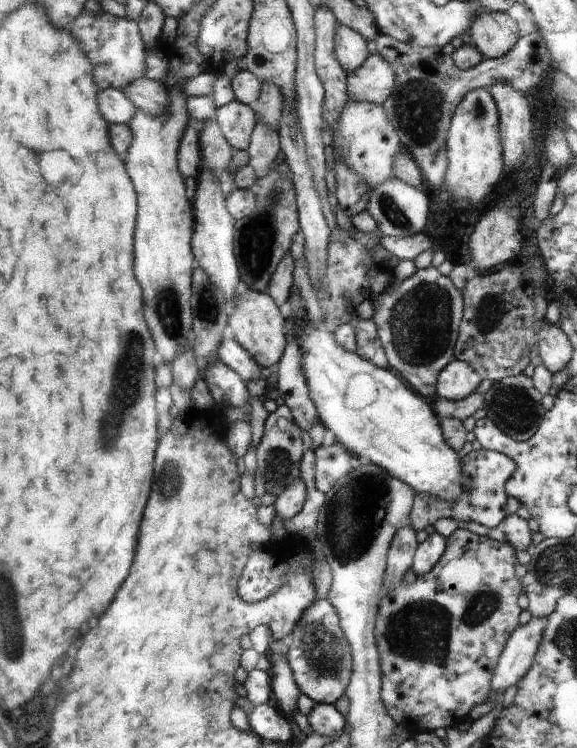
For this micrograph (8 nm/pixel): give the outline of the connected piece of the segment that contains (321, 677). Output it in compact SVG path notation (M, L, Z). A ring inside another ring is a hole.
M317 599L298 621L297 628L288 636L286 654L296 684L301 694L312 698L317 704L330 704L348 692L353 674L352 647L342 631L340 614L328 599Z

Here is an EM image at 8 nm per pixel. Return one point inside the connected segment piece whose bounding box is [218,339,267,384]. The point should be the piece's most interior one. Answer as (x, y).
(230, 352)

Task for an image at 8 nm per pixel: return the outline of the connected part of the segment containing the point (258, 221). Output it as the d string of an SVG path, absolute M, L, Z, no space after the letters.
M278 169L271 170L266 176L259 178L258 182L258 214L242 218L234 224L234 256L244 286L266 293L268 282L284 254L290 251L292 238L300 230L300 225L291 175L285 175Z

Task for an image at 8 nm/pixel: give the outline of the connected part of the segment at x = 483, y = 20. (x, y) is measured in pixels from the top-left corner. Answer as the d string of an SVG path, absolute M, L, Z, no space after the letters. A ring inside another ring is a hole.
M480 10L473 17L469 33L474 46L486 59L496 60L508 56L519 41L516 22L507 12Z

